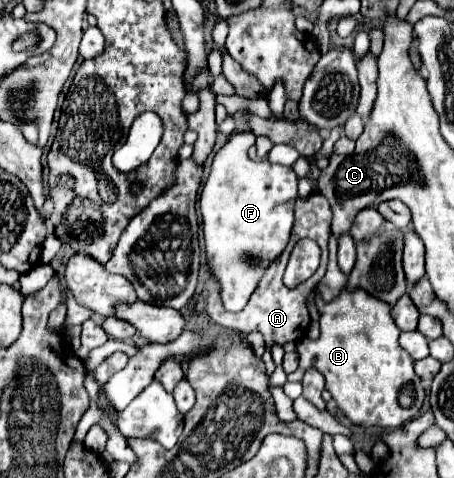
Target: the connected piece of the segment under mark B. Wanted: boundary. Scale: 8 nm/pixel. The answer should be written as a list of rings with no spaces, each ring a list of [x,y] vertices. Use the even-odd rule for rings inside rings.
[[[347,287],[329,303],[317,293],[315,305],[321,315],[321,335],[317,341],[297,343],[299,367],[288,376],[290,382],[300,382],[305,371],[315,367],[325,377],[325,389],[355,425],[395,429],[415,419],[425,391],[419,375],[413,371],[411,355],[399,345],[401,329],[391,317],[391,307],[363,289],[351,291]],[[403,399],[411,403],[403,405]]]

